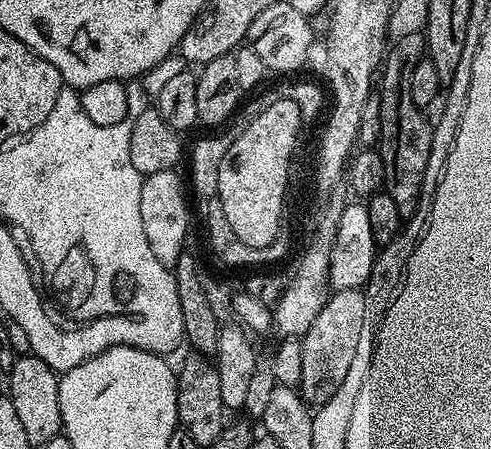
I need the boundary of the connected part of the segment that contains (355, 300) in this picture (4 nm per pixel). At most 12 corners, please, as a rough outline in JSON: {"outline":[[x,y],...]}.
{"outline":[[359,289],[335,290],[300,339],[302,400],[332,397],[364,322]]}

